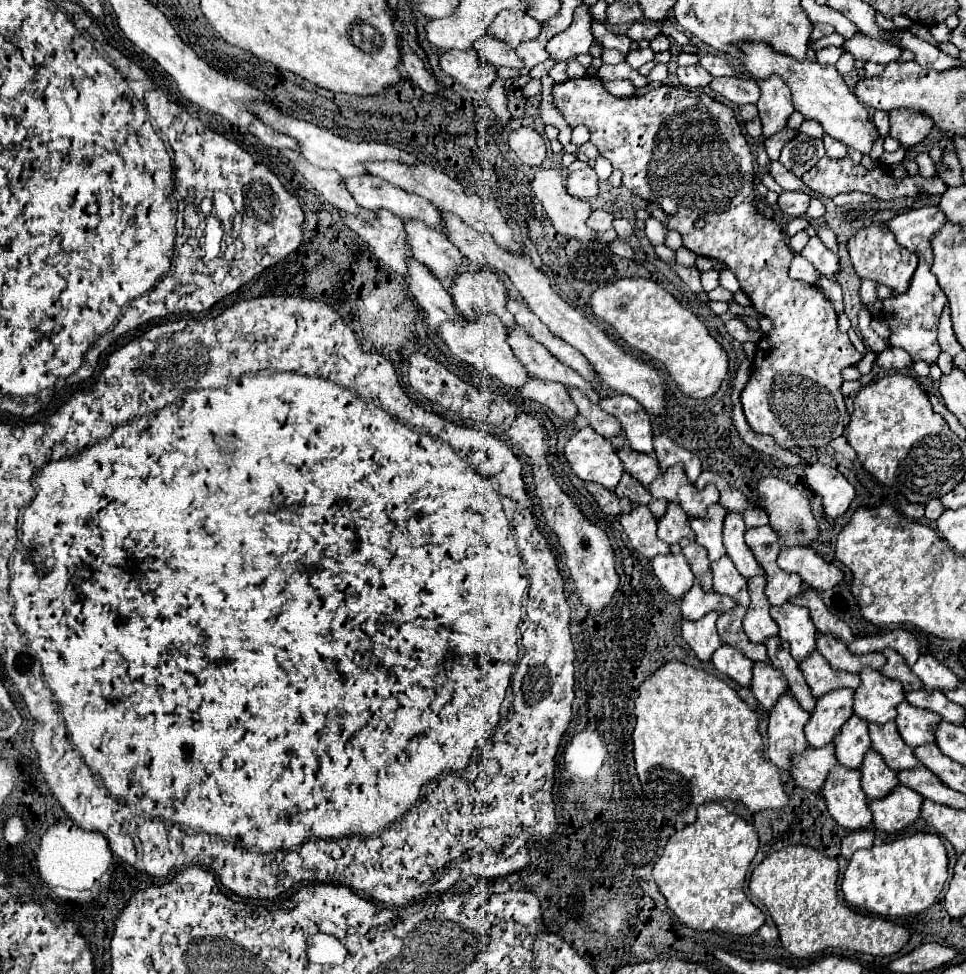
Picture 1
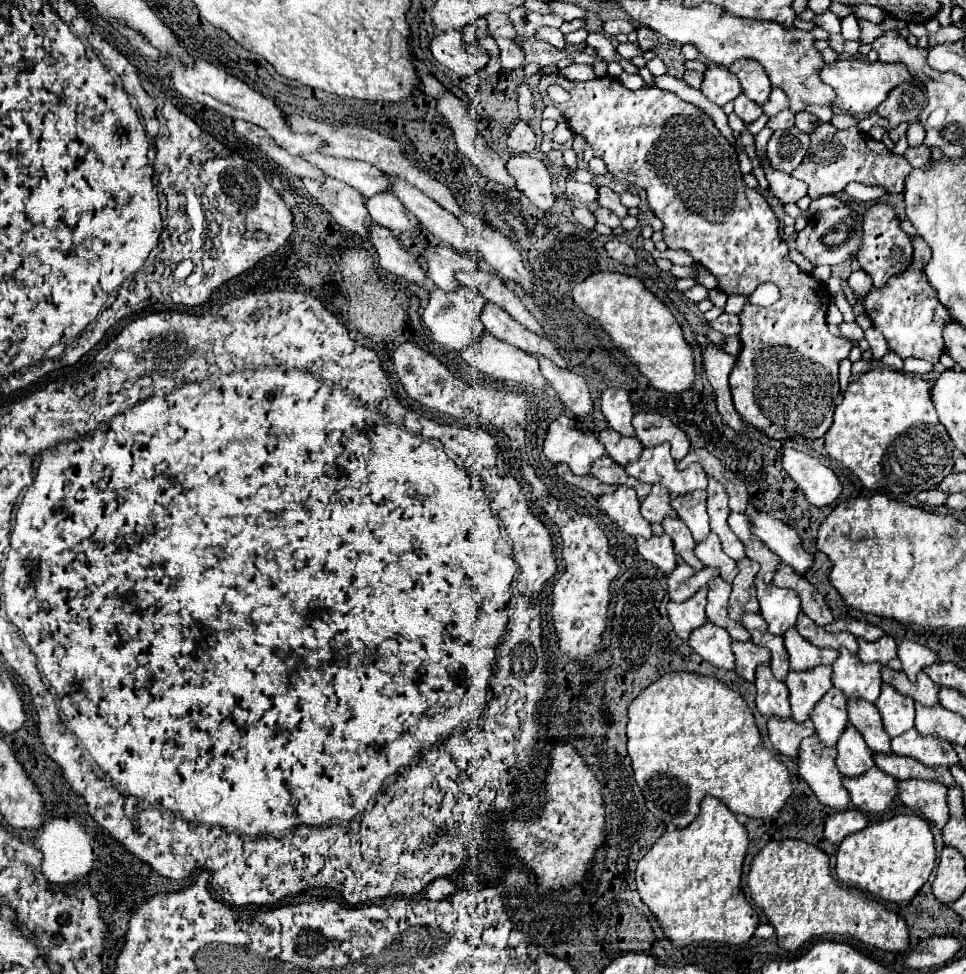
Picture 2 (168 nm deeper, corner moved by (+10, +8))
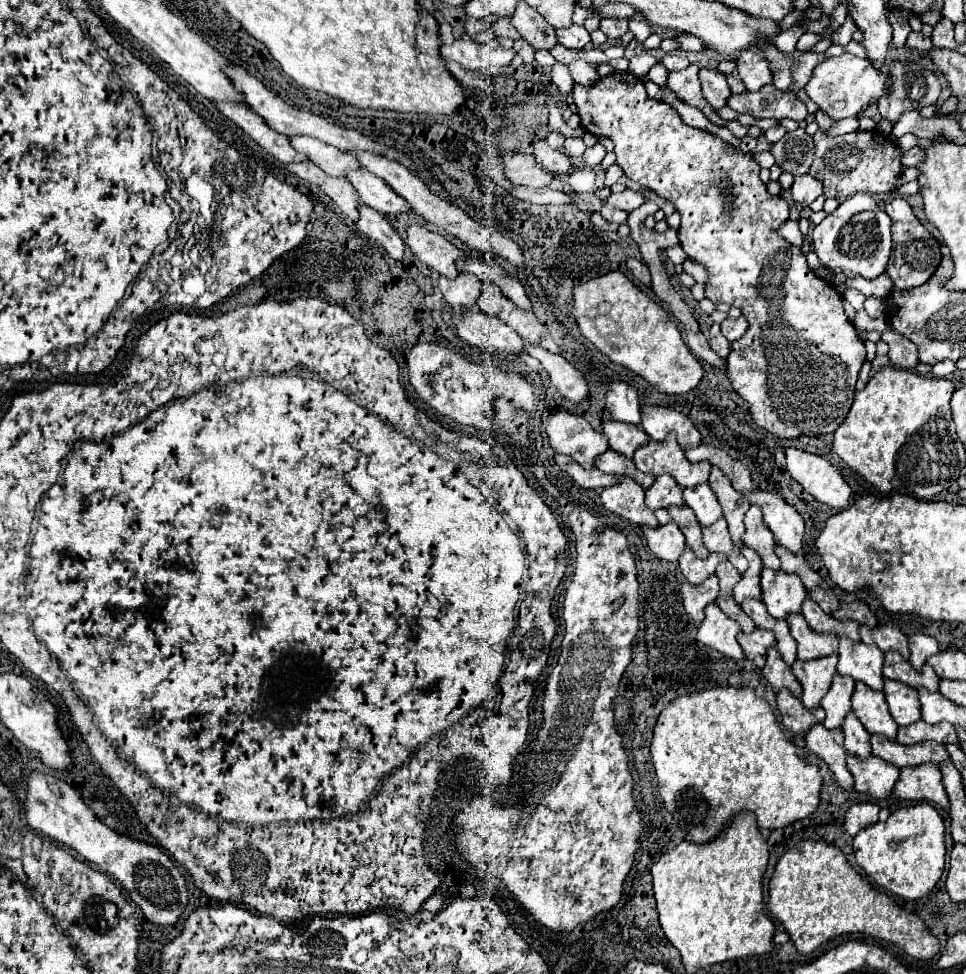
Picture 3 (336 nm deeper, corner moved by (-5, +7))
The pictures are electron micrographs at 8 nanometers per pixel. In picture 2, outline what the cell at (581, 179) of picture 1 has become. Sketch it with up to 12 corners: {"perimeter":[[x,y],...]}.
{"perimeter":[[568,181],[566,197],[594,203],[598,191],[590,183]]}

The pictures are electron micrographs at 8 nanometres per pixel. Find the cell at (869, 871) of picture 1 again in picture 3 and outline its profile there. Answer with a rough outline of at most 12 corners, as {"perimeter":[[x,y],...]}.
{"perimeter":[[931,804],[893,812],[853,840],[873,882],[905,900],[945,870]]}

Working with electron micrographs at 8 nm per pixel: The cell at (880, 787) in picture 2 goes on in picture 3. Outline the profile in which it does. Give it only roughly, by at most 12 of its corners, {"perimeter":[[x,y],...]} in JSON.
{"perimeter":[[847,756],[855,790],[871,802],[887,800],[899,770],[877,756]]}

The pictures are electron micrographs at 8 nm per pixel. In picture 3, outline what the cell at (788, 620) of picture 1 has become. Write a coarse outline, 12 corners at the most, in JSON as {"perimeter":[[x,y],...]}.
{"perimeter":[[761,572],[767,612],[777,620],[801,614],[807,590],[799,576]]}

